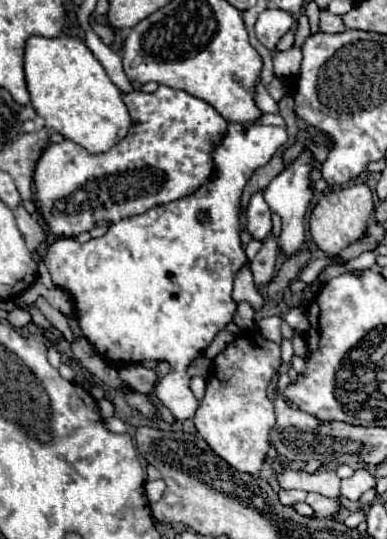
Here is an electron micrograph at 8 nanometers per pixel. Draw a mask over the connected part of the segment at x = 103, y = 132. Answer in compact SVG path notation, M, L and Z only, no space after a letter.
M31 35L25 49L25 81L31 105L37 115L45 119L45 127L81 145L87 153L109 151L127 135L131 119L121 91L83 41L69 35L53 39Z

